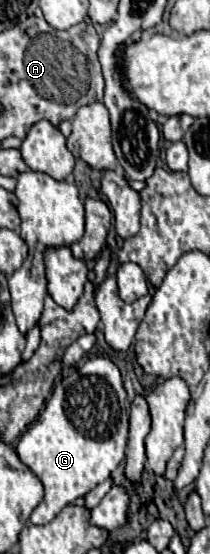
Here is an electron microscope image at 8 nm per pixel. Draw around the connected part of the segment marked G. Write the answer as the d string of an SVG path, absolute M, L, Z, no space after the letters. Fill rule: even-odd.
M108 357L88 359L54 387L40 417L22 435L16 453L44 485L44 499L32 511L32 525L50 523L66 505L106 481L120 465L128 441L128 395L120 369Z

